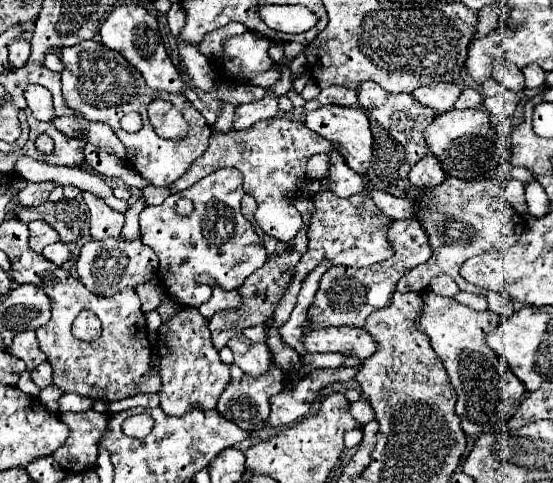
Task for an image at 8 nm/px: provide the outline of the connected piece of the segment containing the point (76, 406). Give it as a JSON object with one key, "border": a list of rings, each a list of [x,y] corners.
{"border":[[[62,394],[58,400],[58,412],[82,412],[92,408],[92,400],[80,394]]]}

